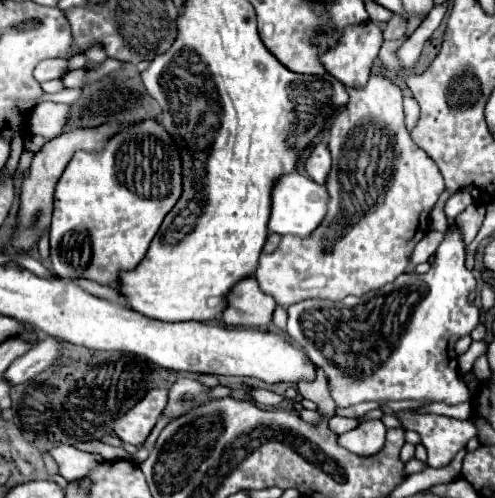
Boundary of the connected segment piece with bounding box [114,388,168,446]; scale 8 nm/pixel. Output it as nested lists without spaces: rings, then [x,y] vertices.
[[[152,388],[148,390],[140,402],[136,402],[136,406],[132,406],[122,418],[118,418],[114,422],[114,432],[118,434],[118,438],[122,442],[128,444],[144,444],[144,440],[148,438],[148,434],[152,432],[154,424],[158,422],[166,400],[168,398],[168,390],[166,388]]]

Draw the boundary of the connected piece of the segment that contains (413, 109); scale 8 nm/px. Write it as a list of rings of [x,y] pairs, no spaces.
[[[404,98],[404,112],[406,112],[406,126],[412,128],[420,116],[420,110],[418,110],[418,104],[414,98]]]

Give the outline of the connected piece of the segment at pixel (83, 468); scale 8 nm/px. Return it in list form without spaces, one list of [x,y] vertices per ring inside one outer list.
[[[58,446],[58,448],[52,448],[50,454],[58,466],[58,474],[62,478],[66,478],[68,482],[84,476],[90,468],[94,468],[102,462],[100,456],[80,452],[74,446]]]

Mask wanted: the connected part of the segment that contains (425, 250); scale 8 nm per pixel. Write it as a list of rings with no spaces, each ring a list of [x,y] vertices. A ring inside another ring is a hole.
[[[428,232],[424,238],[422,238],[422,242],[416,246],[416,250],[414,250],[414,254],[412,254],[412,262],[408,264],[408,270],[404,270],[404,272],[414,272],[414,268],[420,264],[420,262],[426,262],[434,252],[436,252],[436,248],[438,248],[438,244],[442,242],[442,238],[444,238],[444,234],[442,232]]]

